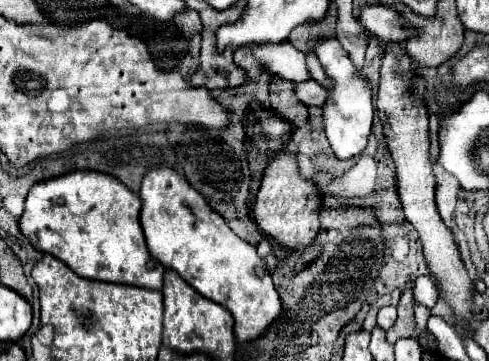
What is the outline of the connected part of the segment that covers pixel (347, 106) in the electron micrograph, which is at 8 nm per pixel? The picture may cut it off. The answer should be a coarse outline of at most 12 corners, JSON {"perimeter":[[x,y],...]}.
{"perimeter":[[337,38],[315,54],[335,82],[323,124],[337,158],[365,150],[371,88]]}

